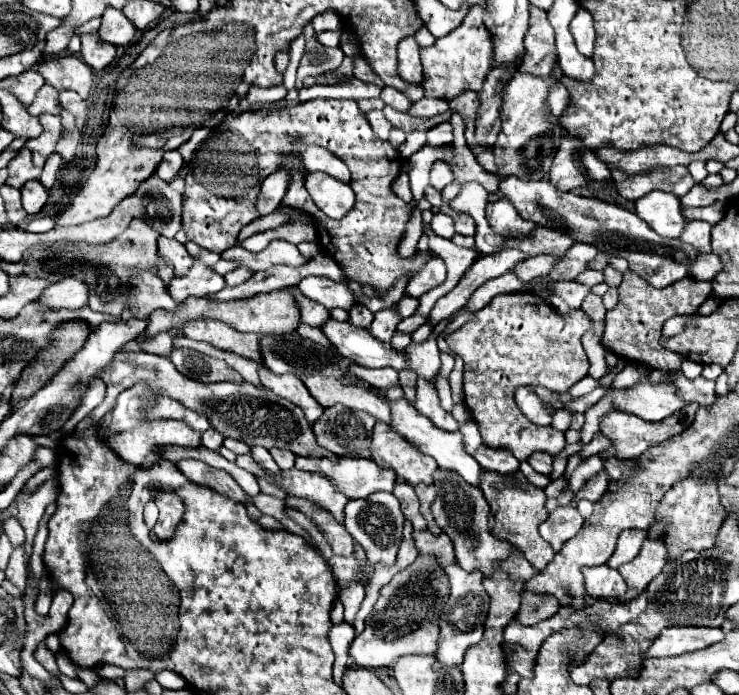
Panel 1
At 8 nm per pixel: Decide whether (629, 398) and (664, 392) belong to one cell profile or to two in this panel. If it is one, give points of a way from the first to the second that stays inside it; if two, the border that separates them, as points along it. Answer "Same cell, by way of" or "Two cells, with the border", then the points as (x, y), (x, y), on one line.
Same cell, by way of (646, 405)

